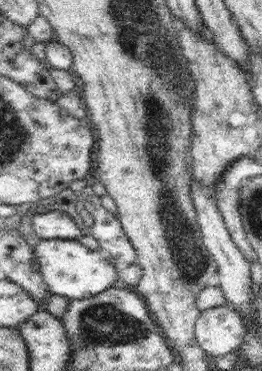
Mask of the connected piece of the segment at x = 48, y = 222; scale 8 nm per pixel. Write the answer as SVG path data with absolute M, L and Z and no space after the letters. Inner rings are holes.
M54 210L35 215L35 229L40 240L62 238L78 240L85 229L74 221L74 217L66 211Z

